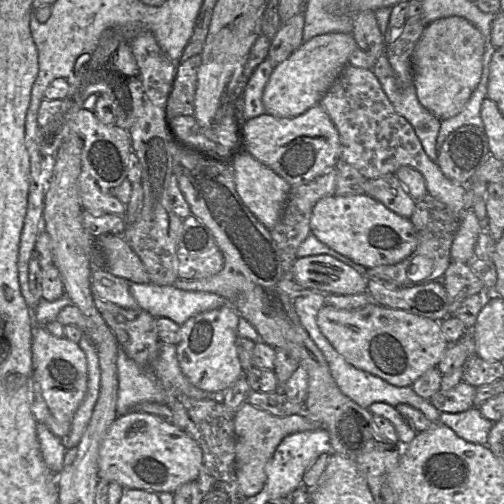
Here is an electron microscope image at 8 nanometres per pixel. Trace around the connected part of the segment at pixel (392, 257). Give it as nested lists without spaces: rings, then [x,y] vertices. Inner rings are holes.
[[[367,194],[331,195],[313,208],[311,233],[323,244],[365,268],[394,265],[408,257],[417,245],[410,219],[401,217]]]

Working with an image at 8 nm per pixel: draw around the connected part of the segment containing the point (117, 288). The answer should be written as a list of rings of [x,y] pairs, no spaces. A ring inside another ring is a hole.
[[[93,269],[90,285],[93,297],[109,301],[124,309],[138,309],[138,303],[129,291],[129,281],[112,275],[105,269]]]

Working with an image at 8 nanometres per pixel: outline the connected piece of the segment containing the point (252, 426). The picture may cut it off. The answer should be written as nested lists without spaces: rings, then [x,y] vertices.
[[[244,402],[235,412],[234,430],[236,435],[236,475],[242,494],[251,497],[264,487],[267,475],[266,464],[273,456],[280,442],[288,435],[296,432],[313,431],[321,424],[307,415],[291,415],[277,417],[259,409],[249,402]]]

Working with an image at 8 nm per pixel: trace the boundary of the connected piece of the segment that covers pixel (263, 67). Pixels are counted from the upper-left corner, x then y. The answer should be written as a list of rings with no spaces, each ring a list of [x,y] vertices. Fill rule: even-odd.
[[[265,58],[251,75],[243,94],[245,121],[266,113],[262,96],[275,66],[269,58]]]

